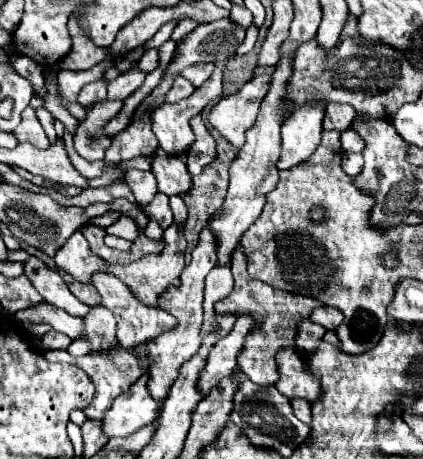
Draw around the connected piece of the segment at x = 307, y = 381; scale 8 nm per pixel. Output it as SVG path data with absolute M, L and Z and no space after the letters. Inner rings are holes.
M280 349L276 355L276 363L280 371L280 381L276 383L276 389L282 395L286 395L288 399L302 397L306 401L318 401L318 397L322 397L318 377L306 373L302 357L296 349Z

